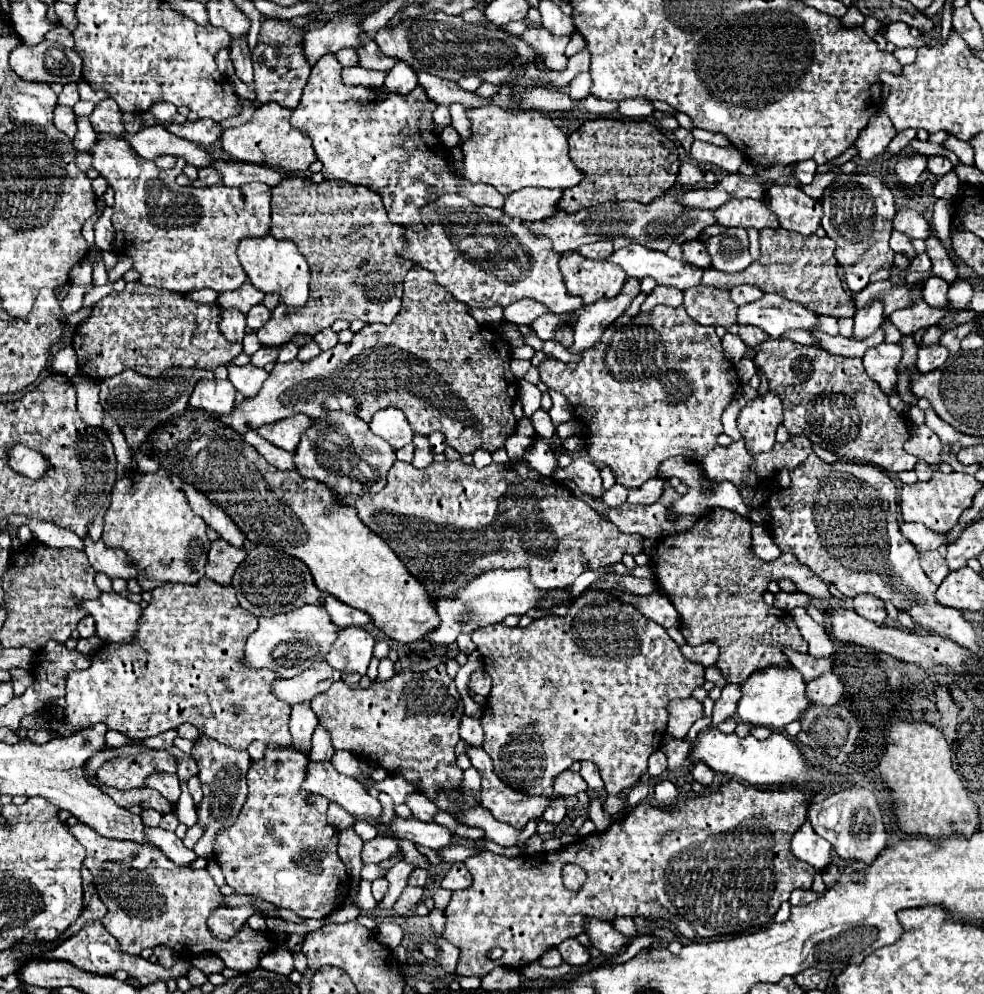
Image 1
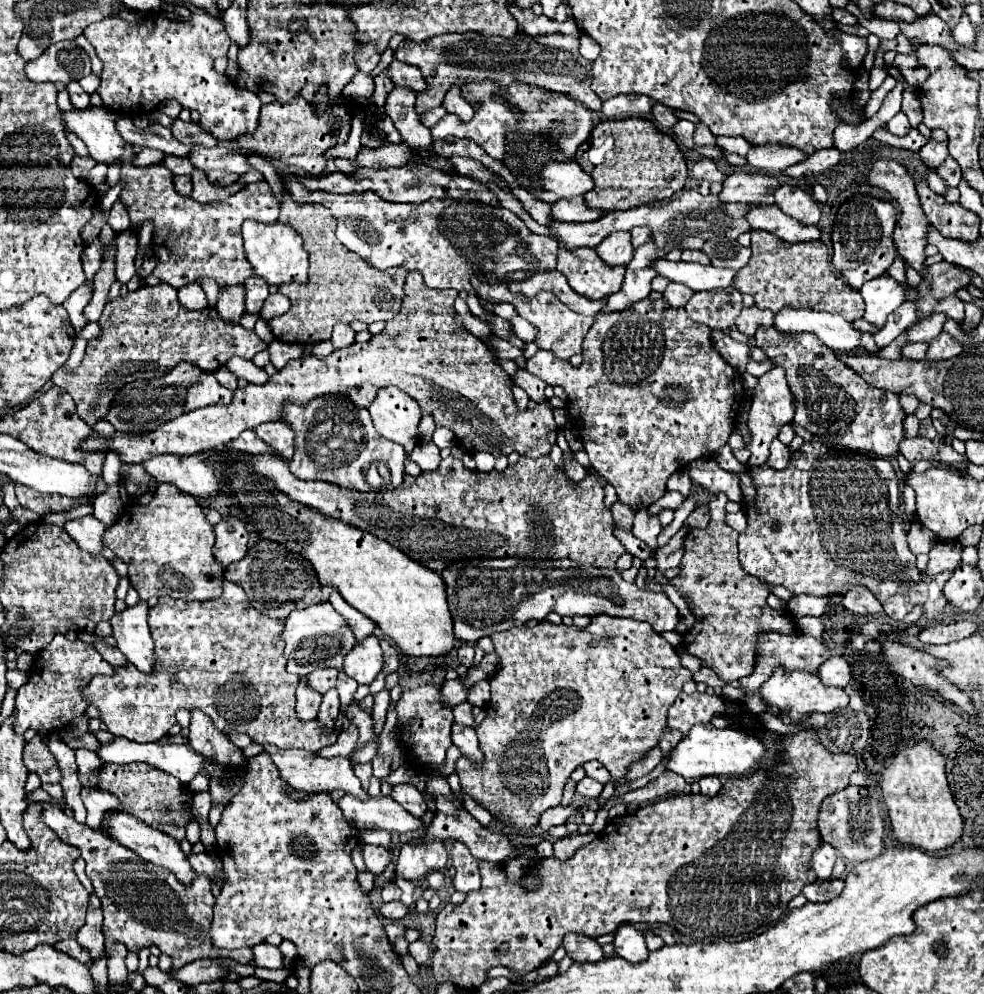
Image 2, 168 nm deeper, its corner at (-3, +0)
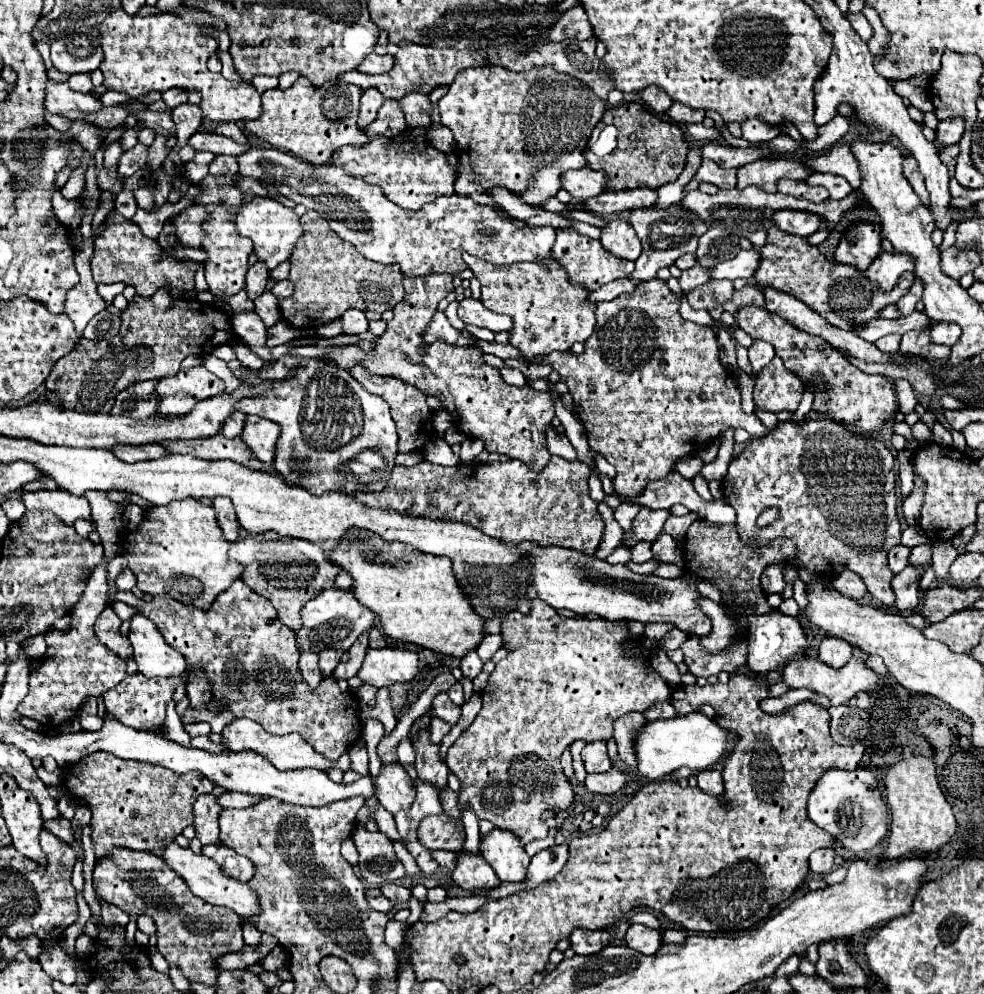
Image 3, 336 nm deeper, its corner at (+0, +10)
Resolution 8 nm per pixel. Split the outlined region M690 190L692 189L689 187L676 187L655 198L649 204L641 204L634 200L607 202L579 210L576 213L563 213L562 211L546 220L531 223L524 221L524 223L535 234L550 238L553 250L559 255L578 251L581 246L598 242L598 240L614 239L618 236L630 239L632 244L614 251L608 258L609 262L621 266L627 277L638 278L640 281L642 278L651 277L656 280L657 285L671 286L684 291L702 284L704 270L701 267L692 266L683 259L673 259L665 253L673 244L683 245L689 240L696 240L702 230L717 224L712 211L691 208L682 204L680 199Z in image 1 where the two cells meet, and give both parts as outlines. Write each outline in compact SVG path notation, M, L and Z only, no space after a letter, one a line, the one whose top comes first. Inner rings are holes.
M676 187L655 198L649 204L641 204L634 200L607 202L591 206L589 209L579 210L576 213L563 213L562 211L555 214L555 217L546 220L531 223L524 221L524 223L535 234L542 234L550 238L553 250L559 255L578 251L581 246L598 242L598 240L614 239L618 236L630 239L632 243L645 246L649 250L667 252L673 244L683 245L689 240L696 240L702 230L717 224L717 219L712 215L712 211L691 208L682 204L680 199L690 190L692 189L689 187Z
M632 243L614 251L608 261L621 266L627 277L638 278L640 281L651 277L657 285L671 286L681 291L702 284L704 270L701 267L692 266L683 259L673 259L665 253Z

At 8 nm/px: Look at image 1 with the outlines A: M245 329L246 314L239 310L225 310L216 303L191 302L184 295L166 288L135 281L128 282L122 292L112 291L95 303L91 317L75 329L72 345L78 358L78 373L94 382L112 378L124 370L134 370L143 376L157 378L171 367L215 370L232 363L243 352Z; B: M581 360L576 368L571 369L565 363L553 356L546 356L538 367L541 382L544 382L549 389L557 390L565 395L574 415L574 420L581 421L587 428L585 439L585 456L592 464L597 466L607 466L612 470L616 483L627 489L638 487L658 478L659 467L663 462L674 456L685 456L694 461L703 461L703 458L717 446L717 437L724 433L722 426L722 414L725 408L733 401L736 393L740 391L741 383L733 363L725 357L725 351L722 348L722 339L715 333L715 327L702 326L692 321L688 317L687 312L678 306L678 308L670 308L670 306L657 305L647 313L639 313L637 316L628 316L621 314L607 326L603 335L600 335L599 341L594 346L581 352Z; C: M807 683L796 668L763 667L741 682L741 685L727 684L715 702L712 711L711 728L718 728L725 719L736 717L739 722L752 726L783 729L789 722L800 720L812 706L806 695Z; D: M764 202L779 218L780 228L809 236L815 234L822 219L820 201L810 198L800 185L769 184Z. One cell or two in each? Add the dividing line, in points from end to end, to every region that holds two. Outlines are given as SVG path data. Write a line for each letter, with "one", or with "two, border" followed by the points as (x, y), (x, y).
A: two, border (222, 309), (219, 315), (218, 330), (230, 341), (241, 342)
B: one
C: two, border (740, 685), (741, 694), (736, 705), (735, 716)
D: one

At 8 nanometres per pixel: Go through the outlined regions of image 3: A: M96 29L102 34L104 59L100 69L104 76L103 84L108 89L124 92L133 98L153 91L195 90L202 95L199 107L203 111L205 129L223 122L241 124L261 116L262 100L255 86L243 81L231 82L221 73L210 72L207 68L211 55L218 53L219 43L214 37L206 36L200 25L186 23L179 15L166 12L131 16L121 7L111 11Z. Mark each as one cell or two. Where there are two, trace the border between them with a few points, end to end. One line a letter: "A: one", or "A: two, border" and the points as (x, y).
A: one

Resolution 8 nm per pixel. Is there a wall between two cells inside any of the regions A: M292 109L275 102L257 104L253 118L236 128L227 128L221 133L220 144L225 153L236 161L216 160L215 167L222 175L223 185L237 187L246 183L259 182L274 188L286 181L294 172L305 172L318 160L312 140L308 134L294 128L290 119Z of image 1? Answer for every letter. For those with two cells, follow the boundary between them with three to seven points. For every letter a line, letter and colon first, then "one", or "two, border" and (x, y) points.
A: two, border (236, 161), (273, 167), (289, 174)

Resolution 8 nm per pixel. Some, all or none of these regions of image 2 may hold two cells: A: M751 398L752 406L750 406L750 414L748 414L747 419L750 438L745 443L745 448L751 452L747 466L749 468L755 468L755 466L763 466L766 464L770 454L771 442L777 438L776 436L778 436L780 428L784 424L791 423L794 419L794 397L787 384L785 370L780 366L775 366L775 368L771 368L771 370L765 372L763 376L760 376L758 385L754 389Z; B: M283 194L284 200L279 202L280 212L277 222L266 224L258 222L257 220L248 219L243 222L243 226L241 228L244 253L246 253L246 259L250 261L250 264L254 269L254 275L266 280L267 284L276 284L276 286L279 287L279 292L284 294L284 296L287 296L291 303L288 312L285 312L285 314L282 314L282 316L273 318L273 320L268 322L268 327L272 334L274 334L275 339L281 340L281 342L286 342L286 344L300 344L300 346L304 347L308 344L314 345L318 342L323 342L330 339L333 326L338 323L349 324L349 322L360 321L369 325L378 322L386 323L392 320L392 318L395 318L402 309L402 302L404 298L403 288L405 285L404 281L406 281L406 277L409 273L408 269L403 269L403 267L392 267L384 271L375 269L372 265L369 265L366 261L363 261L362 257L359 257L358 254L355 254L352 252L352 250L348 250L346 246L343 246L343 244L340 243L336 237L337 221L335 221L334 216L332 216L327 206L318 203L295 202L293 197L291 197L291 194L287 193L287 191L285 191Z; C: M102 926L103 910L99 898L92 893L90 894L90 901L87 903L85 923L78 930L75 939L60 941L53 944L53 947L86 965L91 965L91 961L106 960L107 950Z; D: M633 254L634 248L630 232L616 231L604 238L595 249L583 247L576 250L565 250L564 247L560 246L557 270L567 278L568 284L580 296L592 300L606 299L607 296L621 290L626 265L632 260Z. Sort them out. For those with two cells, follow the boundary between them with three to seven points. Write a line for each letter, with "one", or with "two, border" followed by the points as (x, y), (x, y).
A: one
B: two, border (277, 221), (289, 225), (296, 232), (308, 254), (306, 281), (281, 283), (278, 286)
C: two, border (75, 938), (87, 951), (91, 960)
D: two, border (595, 249), (595, 253), (607, 264), (625, 265)

